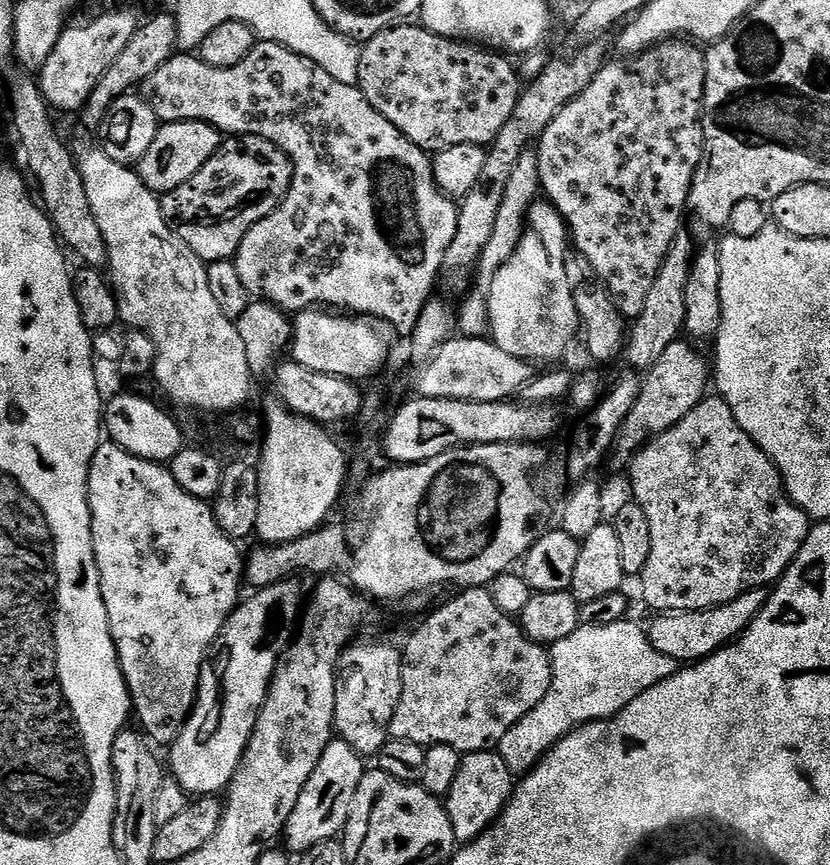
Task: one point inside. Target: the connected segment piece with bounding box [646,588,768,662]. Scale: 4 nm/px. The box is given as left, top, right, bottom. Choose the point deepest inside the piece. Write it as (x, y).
(687, 636)

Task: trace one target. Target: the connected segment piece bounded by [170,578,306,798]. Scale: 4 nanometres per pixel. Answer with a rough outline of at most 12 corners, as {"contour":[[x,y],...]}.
{"contour":[[296,578],[241,599],[170,746],[189,797],[232,783],[297,631]]}

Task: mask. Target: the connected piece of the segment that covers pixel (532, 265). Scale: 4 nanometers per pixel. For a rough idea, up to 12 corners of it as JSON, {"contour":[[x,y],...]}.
{"contour":[[528,211],[490,281],[490,338],[552,362],[552,330],[581,331],[568,225]]}

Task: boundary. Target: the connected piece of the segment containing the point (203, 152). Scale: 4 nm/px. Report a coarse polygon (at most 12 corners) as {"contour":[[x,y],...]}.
{"contour":[[204,120],[161,123],[138,165],[157,194],[190,182],[221,143]]}

